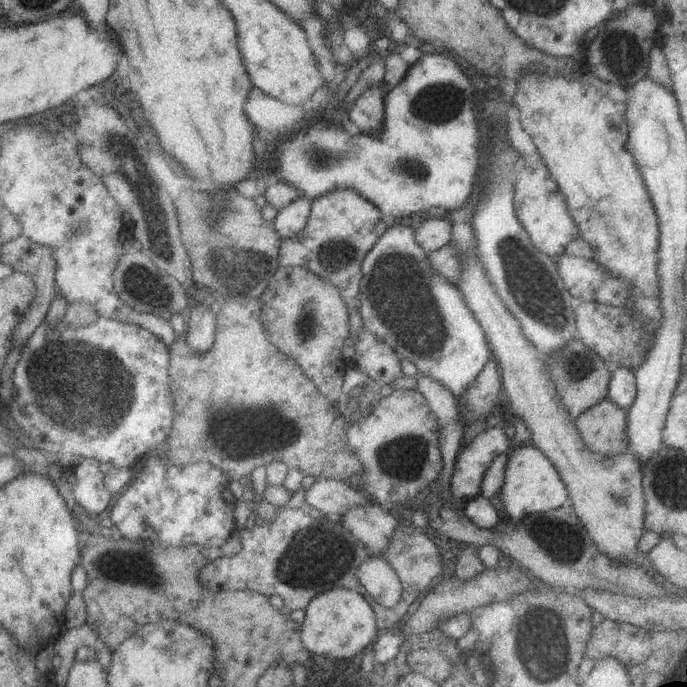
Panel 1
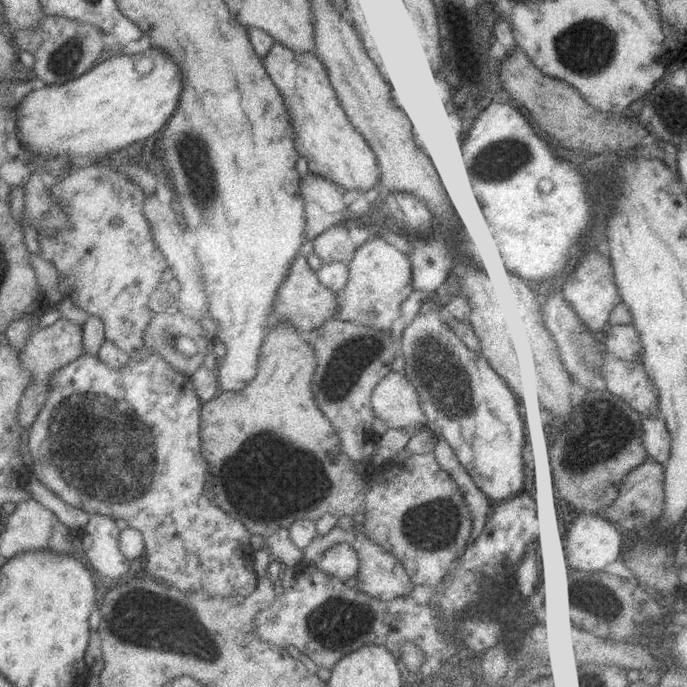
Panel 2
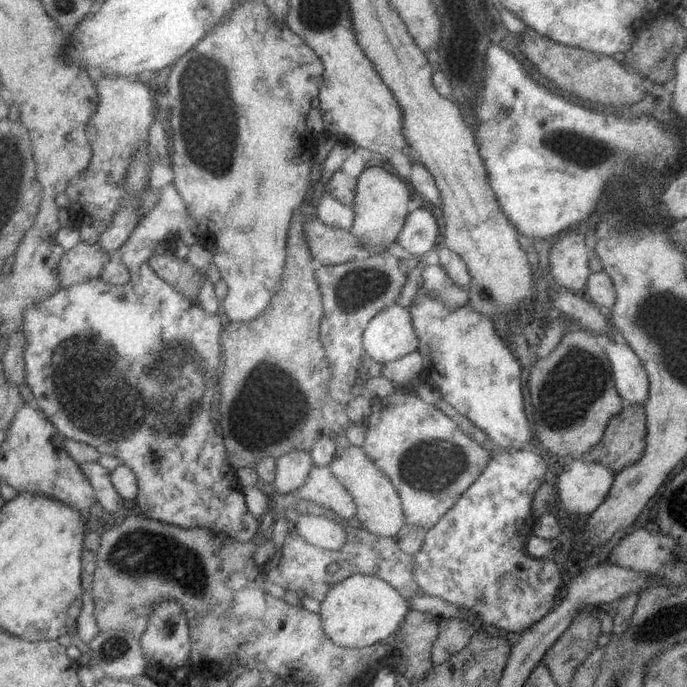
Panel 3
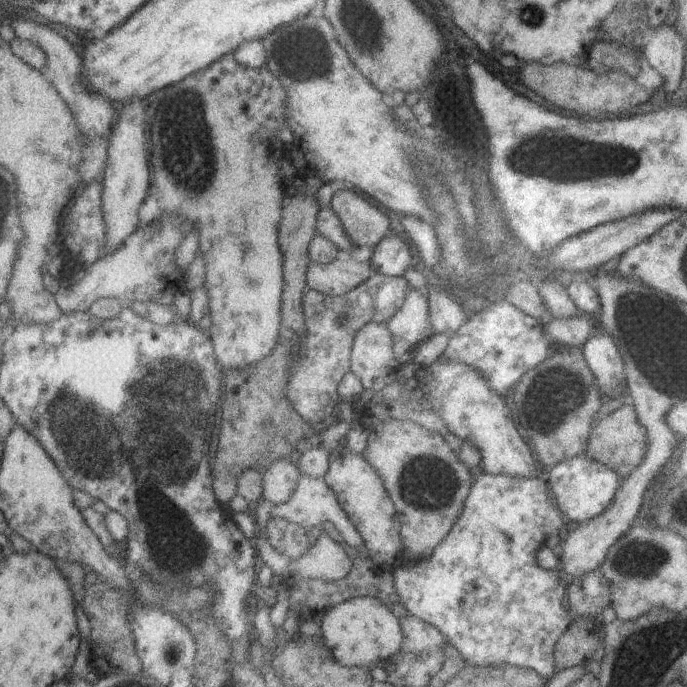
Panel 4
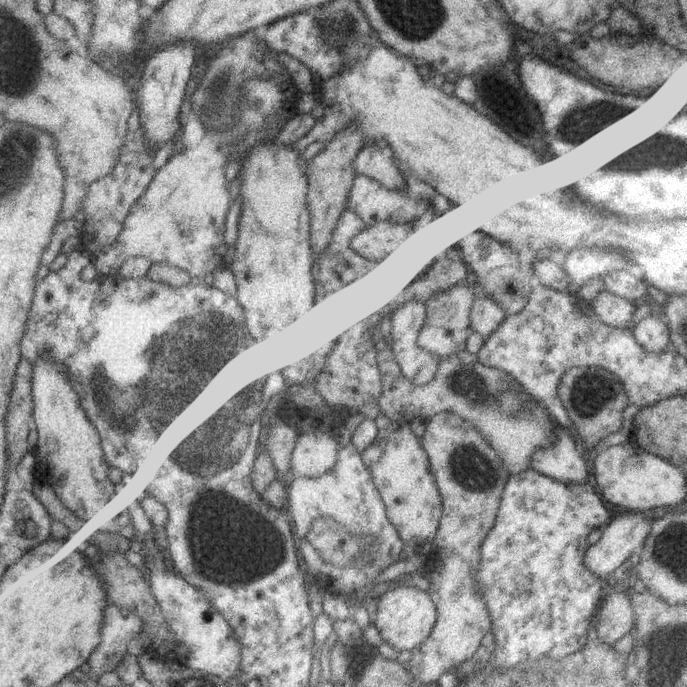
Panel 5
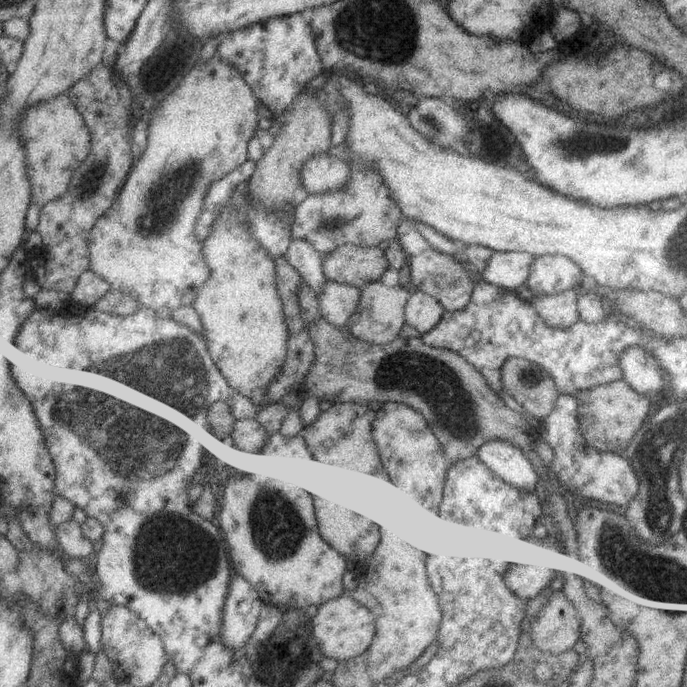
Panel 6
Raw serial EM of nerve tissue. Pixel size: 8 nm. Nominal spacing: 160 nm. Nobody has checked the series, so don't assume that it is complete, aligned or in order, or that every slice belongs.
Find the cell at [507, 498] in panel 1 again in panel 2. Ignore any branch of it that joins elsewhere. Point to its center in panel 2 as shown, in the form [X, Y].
[592, 542]

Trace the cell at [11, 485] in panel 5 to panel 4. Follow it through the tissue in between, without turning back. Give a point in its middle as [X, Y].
[2, 422]

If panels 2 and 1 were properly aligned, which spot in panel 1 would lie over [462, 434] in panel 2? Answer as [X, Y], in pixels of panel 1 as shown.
[428, 370]

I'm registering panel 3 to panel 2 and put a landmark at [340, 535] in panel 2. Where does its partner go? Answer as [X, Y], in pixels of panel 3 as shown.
[337, 474]

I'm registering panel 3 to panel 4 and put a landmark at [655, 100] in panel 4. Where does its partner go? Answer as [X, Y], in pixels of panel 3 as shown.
[682, 94]

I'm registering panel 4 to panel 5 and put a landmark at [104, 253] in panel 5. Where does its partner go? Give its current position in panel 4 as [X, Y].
[76, 290]

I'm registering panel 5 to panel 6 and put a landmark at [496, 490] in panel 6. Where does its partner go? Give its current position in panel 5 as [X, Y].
[551, 506]

